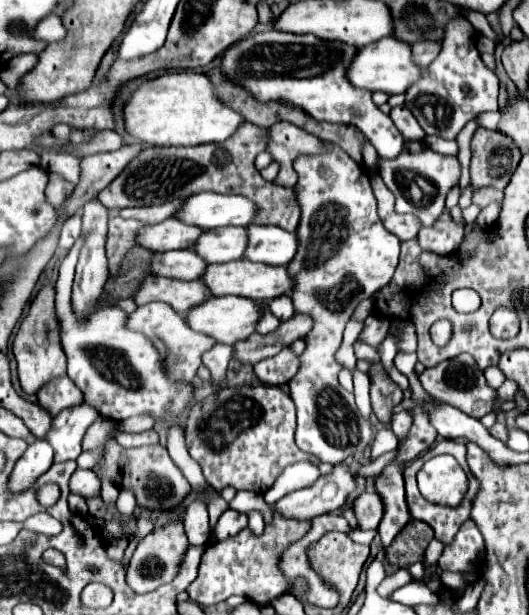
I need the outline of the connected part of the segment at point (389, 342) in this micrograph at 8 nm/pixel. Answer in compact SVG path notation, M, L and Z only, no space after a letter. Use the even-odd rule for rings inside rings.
M386 336L384 344L380 346L380 358L382 358L382 364L384 368L392 371L394 367L394 358L396 356L396 340L394 336Z

